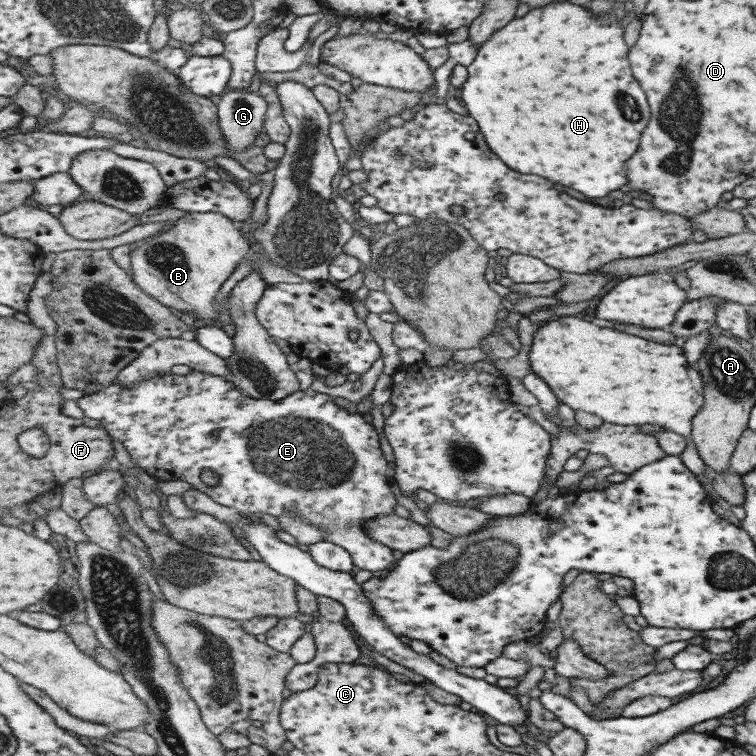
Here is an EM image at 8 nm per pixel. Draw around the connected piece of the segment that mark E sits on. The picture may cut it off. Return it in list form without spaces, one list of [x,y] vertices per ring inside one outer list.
[[[191,370],[187,376],[177,374],[163,375],[159,378],[151,378],[133,386],[121,386],[115,382],[101,392],[95,394],[85,394],[77,401],[77,405],[85,416],[99,420],[99,426],[105,428],[108,434],[111,434],[115,440],[120,441],[130,456],[136,460],[137,464],[147,471],[157,480],[184,480],[191,484],[191,488],[199,489],[201,492],[213,497],[215,501],[237,509],[245,516],[267,513],[276,518],[281,517],[283,513],[297,513],[299,517],[307,519],[309,523],[321,527],[326,532],[325,542],[333,542],[346,548],[354,558],[354,564],[361,570],[377,572],[379,570],[391,569],[397,563],[393,550],[389,546],[384,546],[378,540],[368,536],[363,530],[363,525],[367,519],[373,519],[379,515],[391,515],[397,503],[397,498],[389,486],[386,474],[391,472],[387,466],[387,460],[381,452],[381,442],[371,423],[365,422],[365,418],[360,413],[351,414],[350,411],[338,405],[335,398],[330,394],[318,392],[313,388],[307,388],[291,394],[283,400],[269,400],[267,398],[251,398],[243,393],[233,381],[223,378],[223,376],[213,376],[207,372]]]

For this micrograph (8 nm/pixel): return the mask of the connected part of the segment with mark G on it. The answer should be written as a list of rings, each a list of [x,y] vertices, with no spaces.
[[[245,89],[232,90],[216,99],[218,104],[219,124],[228,139],[227,156],[237,157],[255,138],[265,131],[266,114],[269,104],[258,93]]]

